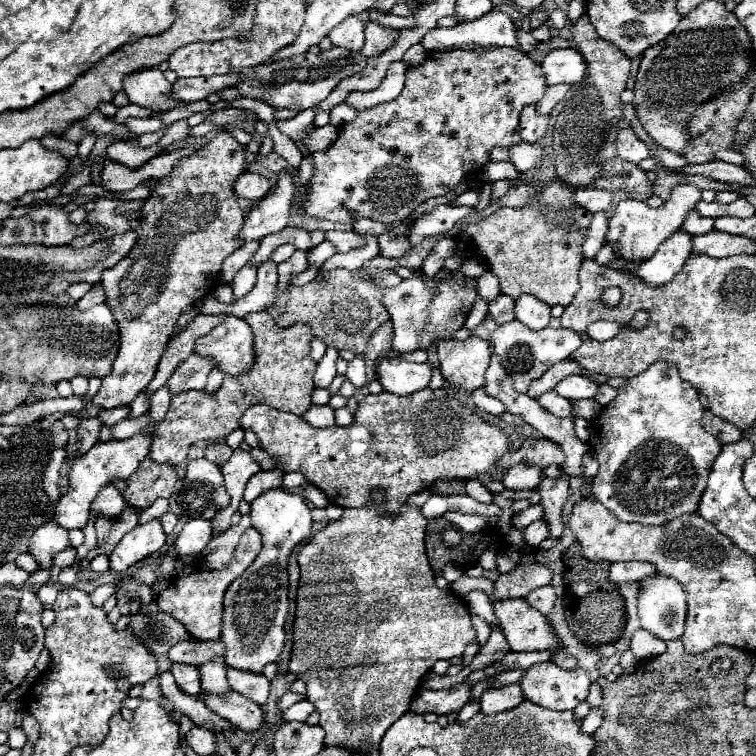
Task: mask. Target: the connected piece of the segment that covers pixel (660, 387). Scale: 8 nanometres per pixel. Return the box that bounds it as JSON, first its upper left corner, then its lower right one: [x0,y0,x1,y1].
[589,363,721,525]

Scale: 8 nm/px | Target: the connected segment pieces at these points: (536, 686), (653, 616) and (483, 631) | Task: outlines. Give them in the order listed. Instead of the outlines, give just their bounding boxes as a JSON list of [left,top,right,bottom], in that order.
[[517,663,589,711],[639,575,685,641],[471,615,489,645]]

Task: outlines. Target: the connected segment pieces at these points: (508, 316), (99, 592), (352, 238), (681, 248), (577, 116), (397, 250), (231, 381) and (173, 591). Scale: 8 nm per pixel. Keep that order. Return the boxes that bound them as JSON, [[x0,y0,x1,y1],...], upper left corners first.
[[489,295,515,325],[89,585,115,607],[325,231,361,251],[639,231,691,287],[549,15,631,187],[379,231,409,257],[151,311,315,465],[157,527,261,639]]

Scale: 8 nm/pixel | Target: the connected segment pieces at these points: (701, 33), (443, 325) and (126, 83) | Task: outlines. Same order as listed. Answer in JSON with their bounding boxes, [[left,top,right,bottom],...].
[[633,1,753,153],[383,277,477,353],[123,67,181,111]]

